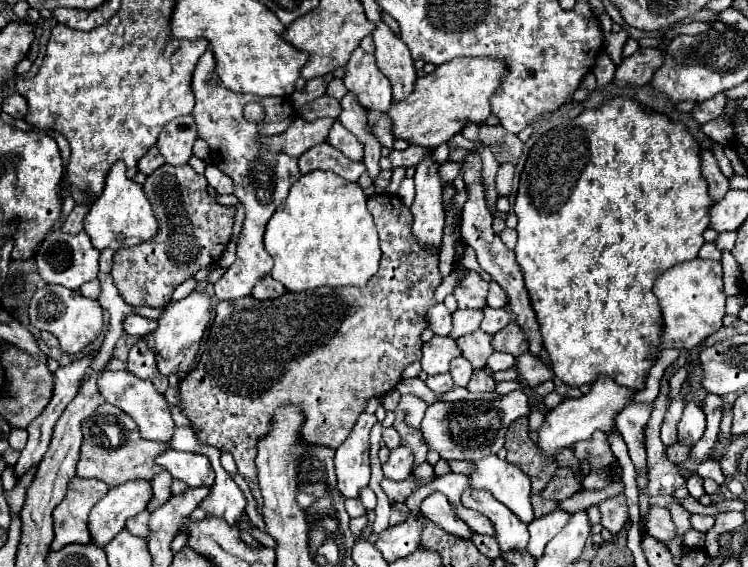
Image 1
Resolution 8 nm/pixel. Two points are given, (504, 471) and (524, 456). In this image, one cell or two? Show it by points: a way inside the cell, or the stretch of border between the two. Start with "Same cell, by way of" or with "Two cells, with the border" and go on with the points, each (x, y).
Two cells, with the border (506, 459), (514, 464), (514, 466), (518, 466), (524, 474), (530, 477), (532, 485), (531, 501), (535, 518)

